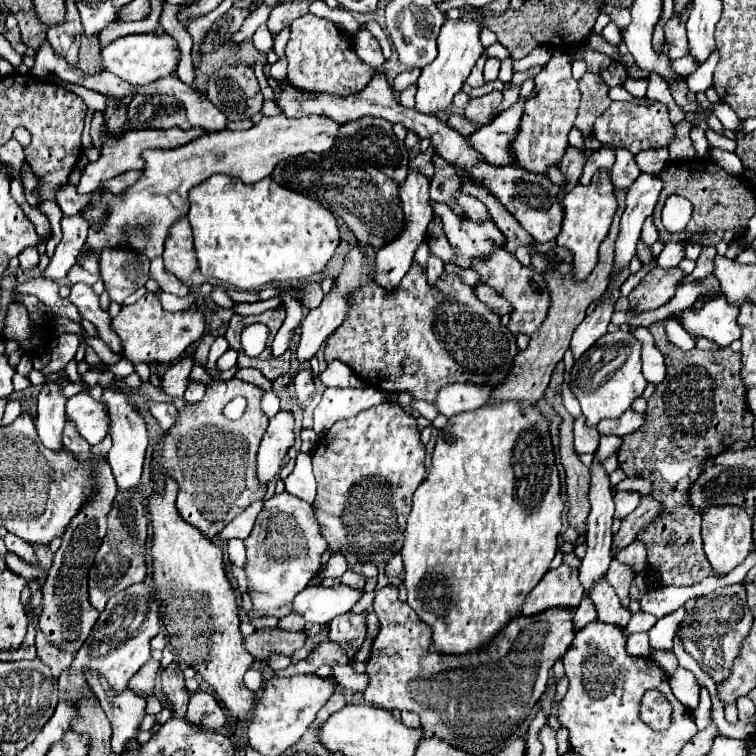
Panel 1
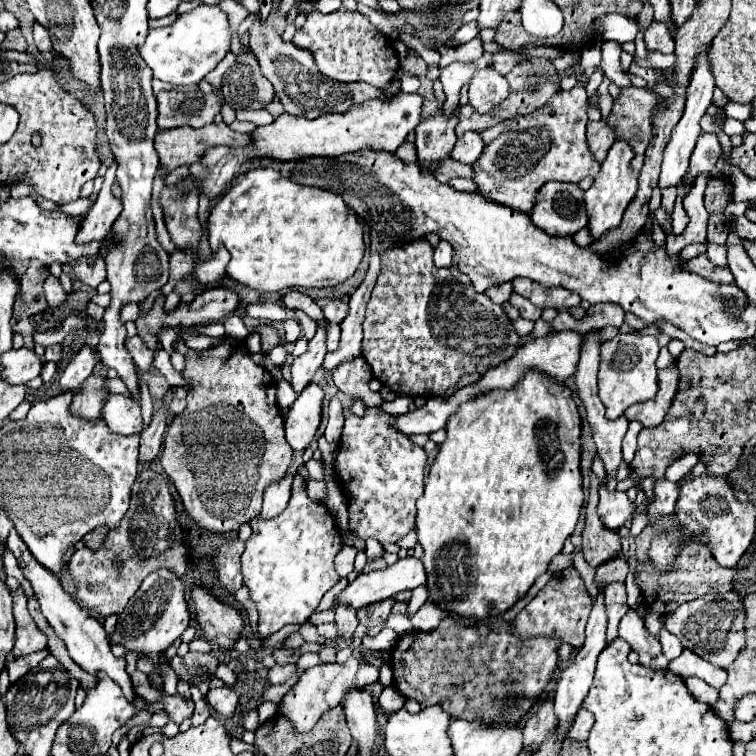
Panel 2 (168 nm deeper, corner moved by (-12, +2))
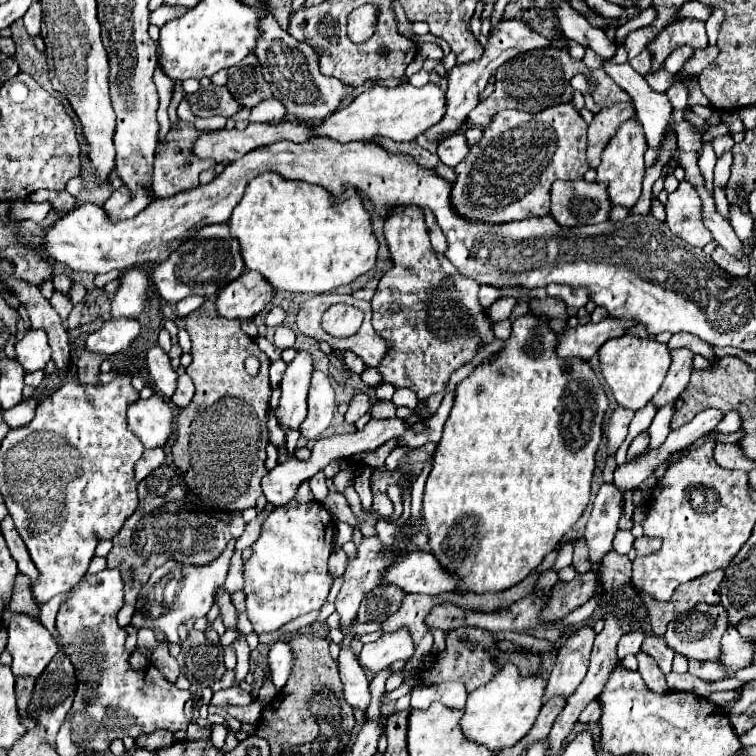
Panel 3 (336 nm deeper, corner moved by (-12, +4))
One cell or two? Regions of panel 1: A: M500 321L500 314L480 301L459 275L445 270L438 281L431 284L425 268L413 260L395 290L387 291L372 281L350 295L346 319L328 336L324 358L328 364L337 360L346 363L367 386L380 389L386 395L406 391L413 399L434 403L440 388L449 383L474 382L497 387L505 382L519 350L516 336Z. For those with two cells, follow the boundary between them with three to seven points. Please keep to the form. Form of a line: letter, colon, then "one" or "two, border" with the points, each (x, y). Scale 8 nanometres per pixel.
A: one

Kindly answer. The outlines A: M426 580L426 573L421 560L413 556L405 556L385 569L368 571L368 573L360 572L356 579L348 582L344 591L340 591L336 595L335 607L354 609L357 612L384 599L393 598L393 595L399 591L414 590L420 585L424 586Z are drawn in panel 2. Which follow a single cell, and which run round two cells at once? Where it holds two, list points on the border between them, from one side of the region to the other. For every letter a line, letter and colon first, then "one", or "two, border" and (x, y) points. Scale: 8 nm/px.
A: one

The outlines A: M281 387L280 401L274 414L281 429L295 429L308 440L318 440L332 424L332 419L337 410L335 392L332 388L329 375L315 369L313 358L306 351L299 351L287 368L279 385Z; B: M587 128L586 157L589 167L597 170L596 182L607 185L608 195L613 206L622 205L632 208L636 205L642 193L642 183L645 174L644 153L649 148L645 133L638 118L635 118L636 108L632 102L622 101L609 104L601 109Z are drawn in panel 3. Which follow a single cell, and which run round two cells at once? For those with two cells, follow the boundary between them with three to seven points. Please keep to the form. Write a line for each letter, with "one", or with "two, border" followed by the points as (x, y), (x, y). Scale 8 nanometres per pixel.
A: two, border (314, 368), (310, 375), (306, 395), (306, 413), (299, 430)
B: two, border (634, 118), (624, 120), (608, 138), (600, 153), (597, 169)

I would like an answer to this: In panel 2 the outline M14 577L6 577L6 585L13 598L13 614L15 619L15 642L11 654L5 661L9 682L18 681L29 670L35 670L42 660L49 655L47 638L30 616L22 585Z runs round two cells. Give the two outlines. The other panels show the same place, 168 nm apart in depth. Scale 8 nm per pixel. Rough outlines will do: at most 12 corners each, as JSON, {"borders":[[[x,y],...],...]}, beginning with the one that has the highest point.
{"borders":[[[6,577],[13,598],[15,642],[11,654],[31,655],[47,638],[30,616],[22,585]],[[48,647],[22,657],[9,654],[5,661],[9,682],[35,670]]]}

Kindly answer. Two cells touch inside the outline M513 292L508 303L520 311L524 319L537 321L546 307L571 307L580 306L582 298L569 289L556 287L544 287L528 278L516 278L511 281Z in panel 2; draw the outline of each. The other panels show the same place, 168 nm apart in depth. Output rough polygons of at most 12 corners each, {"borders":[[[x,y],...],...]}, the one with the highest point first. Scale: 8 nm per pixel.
{"borders":[[[528,278],[511,281],[517,293],[540,310],[580,306],[569,289],[544,287]],[[510,294],[508,303],[524,319],[537,321],[543,312],[529,299]]]}

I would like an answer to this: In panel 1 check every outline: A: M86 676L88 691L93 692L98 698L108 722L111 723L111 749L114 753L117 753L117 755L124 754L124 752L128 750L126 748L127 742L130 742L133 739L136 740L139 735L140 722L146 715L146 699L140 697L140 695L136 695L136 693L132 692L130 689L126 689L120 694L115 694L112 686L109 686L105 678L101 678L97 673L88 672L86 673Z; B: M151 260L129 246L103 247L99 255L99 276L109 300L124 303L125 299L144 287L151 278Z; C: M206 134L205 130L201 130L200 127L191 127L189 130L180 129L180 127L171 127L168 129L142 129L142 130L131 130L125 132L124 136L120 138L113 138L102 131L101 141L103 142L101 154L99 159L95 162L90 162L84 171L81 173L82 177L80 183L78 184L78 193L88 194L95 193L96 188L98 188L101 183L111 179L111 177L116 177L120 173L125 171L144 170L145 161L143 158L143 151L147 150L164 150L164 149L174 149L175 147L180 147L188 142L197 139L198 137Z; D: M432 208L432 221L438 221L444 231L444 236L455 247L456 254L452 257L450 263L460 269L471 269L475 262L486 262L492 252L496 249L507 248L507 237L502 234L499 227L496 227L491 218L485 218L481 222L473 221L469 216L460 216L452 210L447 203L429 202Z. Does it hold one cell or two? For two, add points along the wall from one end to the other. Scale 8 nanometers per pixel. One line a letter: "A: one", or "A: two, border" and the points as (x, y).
A: one
B: one
C: one
D: one

